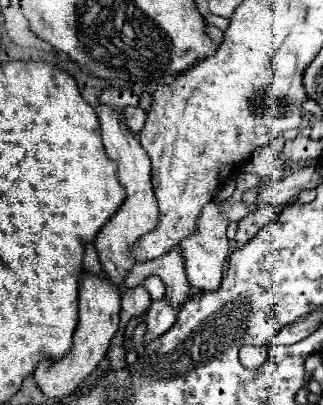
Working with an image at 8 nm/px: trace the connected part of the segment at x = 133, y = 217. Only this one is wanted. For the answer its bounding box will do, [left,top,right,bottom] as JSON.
[94,104,160,288]

